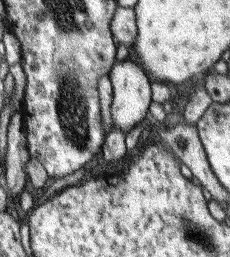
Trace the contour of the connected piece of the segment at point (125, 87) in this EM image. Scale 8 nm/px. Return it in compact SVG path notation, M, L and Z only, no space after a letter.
M135 59L117 61L109 72L113 85L113 125L125 133L144 121L152 101L152 79Z

